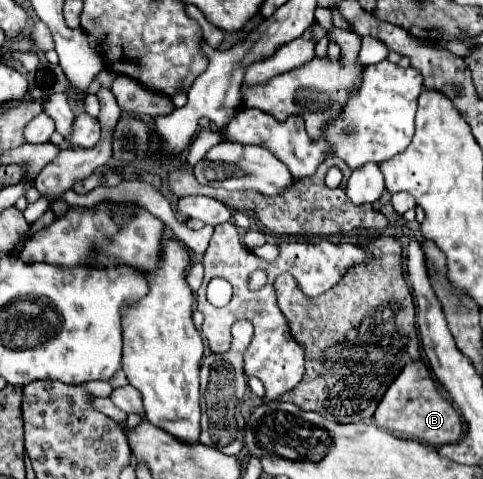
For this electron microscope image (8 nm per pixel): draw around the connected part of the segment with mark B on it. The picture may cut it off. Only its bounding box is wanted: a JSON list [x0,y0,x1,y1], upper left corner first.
[374,358,464,448]

